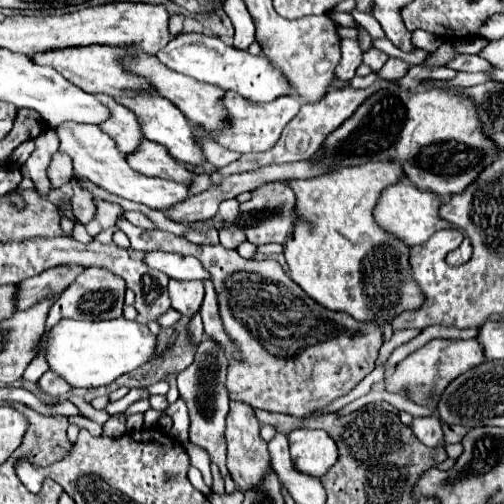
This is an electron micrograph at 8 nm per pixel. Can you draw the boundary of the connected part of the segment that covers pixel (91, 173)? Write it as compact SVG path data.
M65 121L55 127L55 133L59 137L59 151L69 155L73 161L73 169L79 177L85 177L93 181L95 185L103 187L109 193L115 193L119 197L125 197L129 201L145 203L153 209L167 209L169 205L175 205L185 199L185 183L173 181L173 179L159 179L159 177L147 177L127 165L123 159L123 153L117 149L115 141L103 133L97 125L89 123L73 123Z

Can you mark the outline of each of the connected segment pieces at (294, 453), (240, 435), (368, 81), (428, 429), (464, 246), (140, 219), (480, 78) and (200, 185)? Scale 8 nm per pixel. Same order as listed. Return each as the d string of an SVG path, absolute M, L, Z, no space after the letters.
M297 429L289 435L291 459L297 471L321 479L337 461L335 441L325 431Z
M231 401L231 411L227 415L227 429L225 429L225 441L227 441L227 469L237 483L239 491L257 489L269 473L273 473L271 467L271 455L267 449L267 443L261 437L261 423L255 417L255 409L243 401Z
M371 73L371 75L367 75L367 77L353 77L351 81L349 81L349 87L351 89L367 89L369 85L373 85L377 81L377 75L375 73Z
M413 417L411 431L413 431L427 447L443 445L443 431L441 431L441 421L439 421L439 417Z
M467 241L467 243L461 243L457 249L453 249L451 253L447 253L447 259L445 259L445 261L447 261L449 265L457 267L457 265L467 263L469 257L471 257L471 243Z
M125 211L125 217L127 217L133 225L137 225L137 227L143 227L143 229L155 229L155 225L153 225L143 213L139 213L139 211Z
M457 73L455 79L447 81L447 85L455 85L455 87L471 87L471 85L479 85L479 83L487 83L491 81L489 73Z
M201 173L201 175L197 175L197 177L195 177L195 185L191 185L189 195L197 195L197 193L201 193L201 191L209 189L209 187L211 187L211 175Z

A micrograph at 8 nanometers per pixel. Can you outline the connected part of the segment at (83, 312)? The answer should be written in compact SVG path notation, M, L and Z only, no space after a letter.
M89 267L51 305L49 315L47 315L47 327L53 327L61 317L87 319L87 321L117 319L117 317L123 315L123 299L125 299L125 283L123 283L121 277L111 275L107 269Z

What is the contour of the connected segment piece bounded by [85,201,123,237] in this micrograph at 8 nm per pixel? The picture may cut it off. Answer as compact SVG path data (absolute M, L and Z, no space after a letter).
M97 201L97 211L95 211L95 217L85 225L89 235L95 237L95 233L103 231L103 229L109 229L113 227L117 215L121 213L123 209L117 205L117 203L107 203L107 201Z

